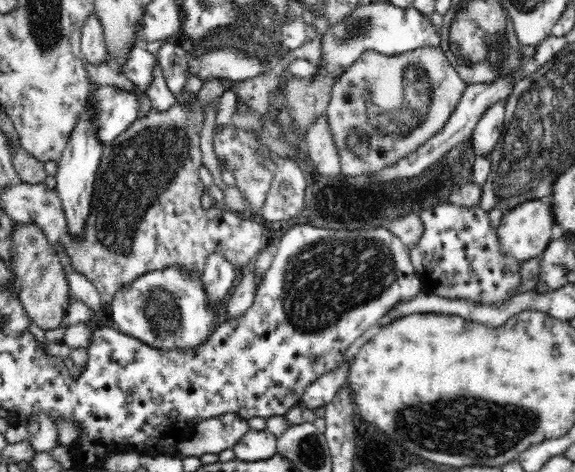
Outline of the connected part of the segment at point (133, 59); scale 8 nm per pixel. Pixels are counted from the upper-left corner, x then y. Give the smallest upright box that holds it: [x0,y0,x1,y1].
[124,46,157,90]

